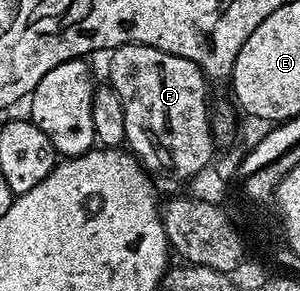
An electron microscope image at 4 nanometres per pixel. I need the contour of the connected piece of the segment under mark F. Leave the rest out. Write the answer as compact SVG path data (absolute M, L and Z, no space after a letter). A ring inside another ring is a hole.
M143 44L119 46L108 58L107 82L123 104L125 142L141 165L154 175L170 174L173 178L193 178L205 165L208 167L215 158L215 139L211 125L211 109L209 110L209 102L205 99L207 79L203 71L189 58Z

